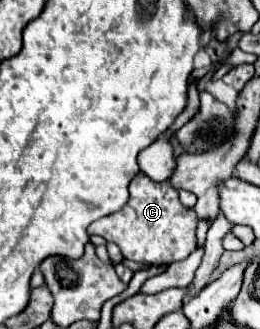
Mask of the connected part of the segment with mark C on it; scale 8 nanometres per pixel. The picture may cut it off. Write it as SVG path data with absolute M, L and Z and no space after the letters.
M138 173L130 183L128 203L116 213L94 221L88 233L116 243L126 259L148 265L170 265L186 259L196 249L196 225L198 217L194 209L186 209L180 203L176 189L168 181L156 183L144 173Z

